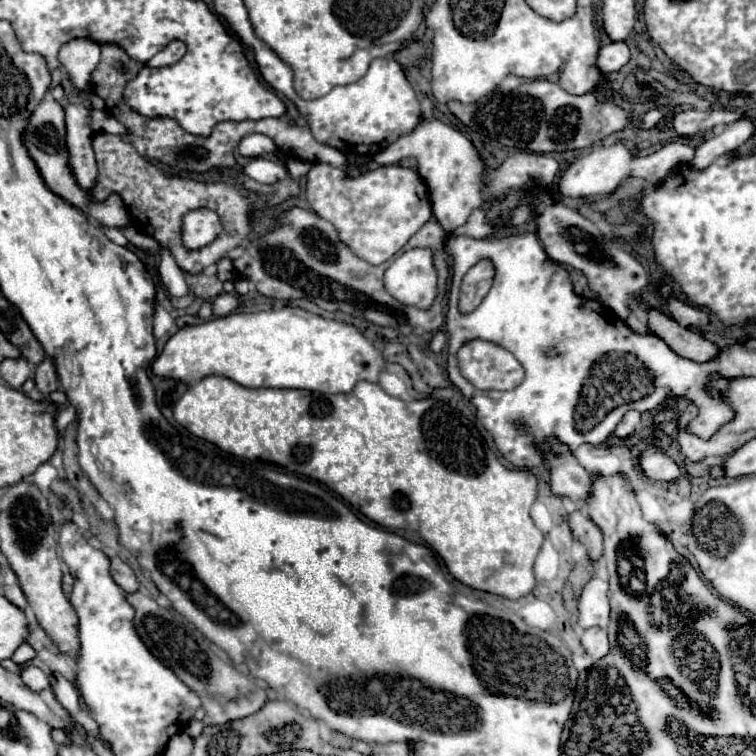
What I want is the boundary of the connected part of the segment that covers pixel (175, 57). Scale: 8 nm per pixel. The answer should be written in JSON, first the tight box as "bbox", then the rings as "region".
{"bbox":[149,40,185,66],"region":[[[173,40],[169,46],[165,46],[159,54],[155,54],[149,62],[149,66],[171,66],[183,58],[185,44],[181,40]]]}

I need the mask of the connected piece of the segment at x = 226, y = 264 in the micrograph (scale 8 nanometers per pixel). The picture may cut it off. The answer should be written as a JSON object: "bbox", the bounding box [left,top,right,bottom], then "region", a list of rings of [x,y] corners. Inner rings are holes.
{"bbox":[217,258,235,280],"region":[[[221,258],[217,262],[217,278],[219,280],[233,280],[235,278],[235,270],[231,264],[231,258]]]}

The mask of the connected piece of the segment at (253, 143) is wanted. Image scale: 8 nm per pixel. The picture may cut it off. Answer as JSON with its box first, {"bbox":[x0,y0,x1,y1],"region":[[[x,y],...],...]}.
{"bbox":[239,134,277,158],"region":[[[249,134],[241,140],[239,154],[249,158],[261,158],[261,156],[273,156],[277,154],[277,146],[269,136],[263,134]]]}

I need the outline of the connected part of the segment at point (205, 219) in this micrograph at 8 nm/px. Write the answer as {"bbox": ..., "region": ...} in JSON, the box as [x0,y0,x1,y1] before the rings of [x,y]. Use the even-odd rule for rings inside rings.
{"bbox":[183,210,221,248],"region":[[[193,210],[183,218],[183,242],[187,248],[201,248],[221,232],[219,216],[211,210]]]}

